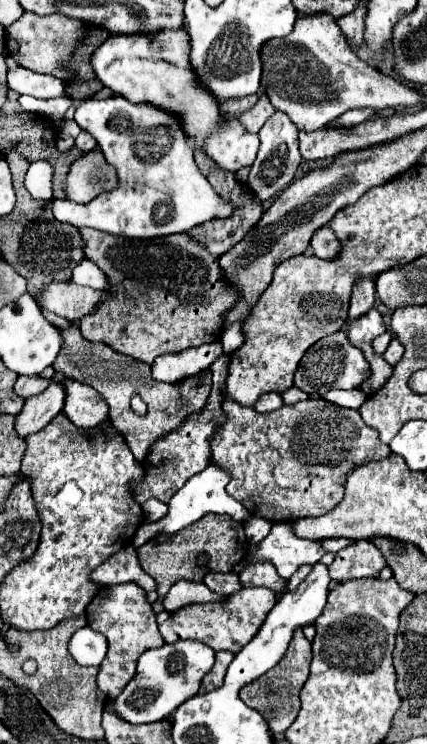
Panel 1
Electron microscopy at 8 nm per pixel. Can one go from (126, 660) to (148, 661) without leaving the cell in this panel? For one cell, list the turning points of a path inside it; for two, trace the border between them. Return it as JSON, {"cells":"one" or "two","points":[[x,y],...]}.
{"cells":"two","points":[[110,701],[113,701],[120,693],[123,693],[124,687],[130,682],[130,679],[134,678],[138,657],[144,651],[163,647],[165,644]]}

